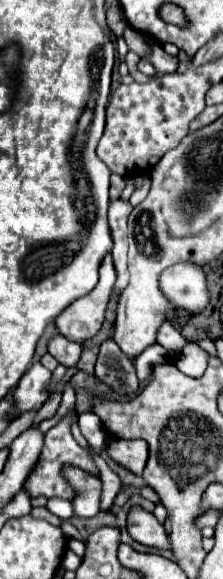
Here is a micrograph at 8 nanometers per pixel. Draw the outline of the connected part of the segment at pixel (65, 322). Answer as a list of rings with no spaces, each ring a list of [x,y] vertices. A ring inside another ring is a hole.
[[[108,254],[102,262],[100,280],[92,290],[92,294],[86,294],[84,298],[78,298],[76,302],[72,302],[72,306],[68,306],[54,320],[58,332],[64,338],[68,338],[68,332],[70,332],[70,340],[78,344],[90,340],[104,322],[104,312],[106,312],[114,282],[116,282],[116,272],[112,266],[112,256]]]

